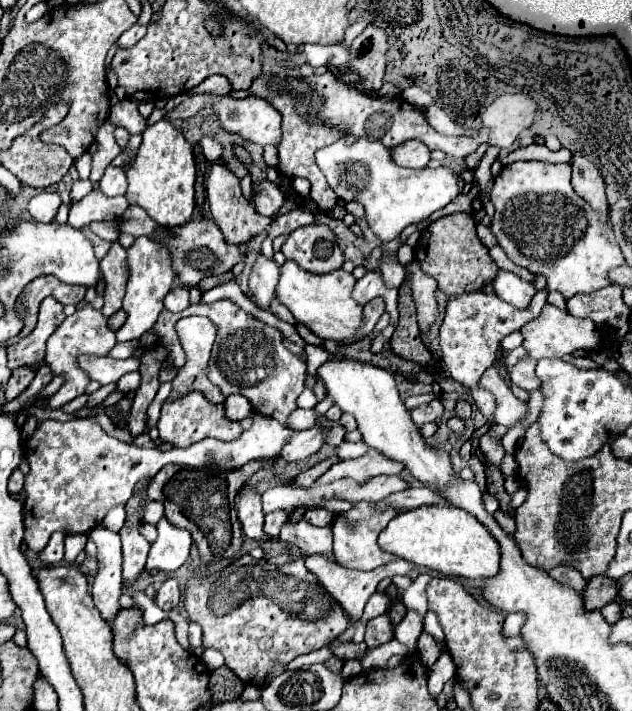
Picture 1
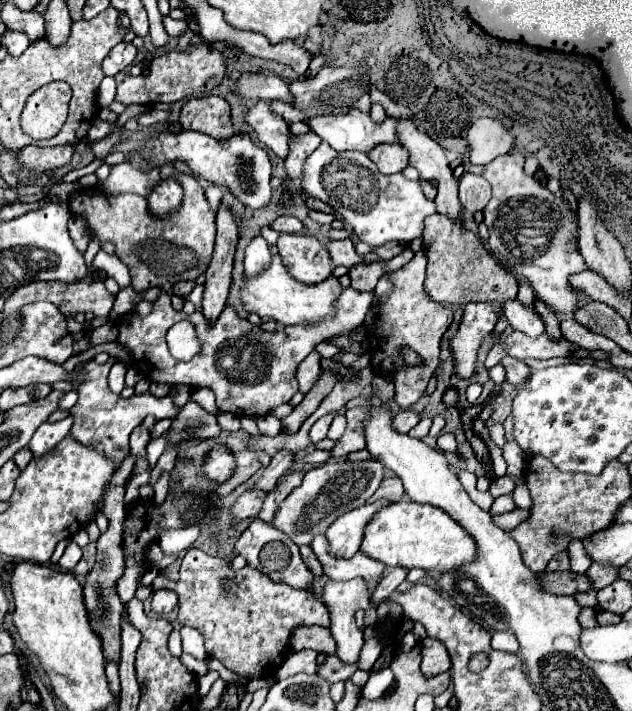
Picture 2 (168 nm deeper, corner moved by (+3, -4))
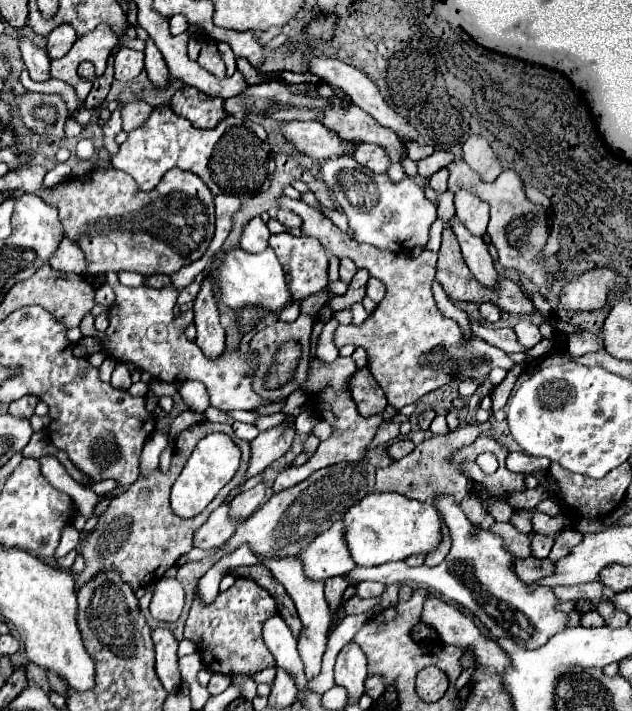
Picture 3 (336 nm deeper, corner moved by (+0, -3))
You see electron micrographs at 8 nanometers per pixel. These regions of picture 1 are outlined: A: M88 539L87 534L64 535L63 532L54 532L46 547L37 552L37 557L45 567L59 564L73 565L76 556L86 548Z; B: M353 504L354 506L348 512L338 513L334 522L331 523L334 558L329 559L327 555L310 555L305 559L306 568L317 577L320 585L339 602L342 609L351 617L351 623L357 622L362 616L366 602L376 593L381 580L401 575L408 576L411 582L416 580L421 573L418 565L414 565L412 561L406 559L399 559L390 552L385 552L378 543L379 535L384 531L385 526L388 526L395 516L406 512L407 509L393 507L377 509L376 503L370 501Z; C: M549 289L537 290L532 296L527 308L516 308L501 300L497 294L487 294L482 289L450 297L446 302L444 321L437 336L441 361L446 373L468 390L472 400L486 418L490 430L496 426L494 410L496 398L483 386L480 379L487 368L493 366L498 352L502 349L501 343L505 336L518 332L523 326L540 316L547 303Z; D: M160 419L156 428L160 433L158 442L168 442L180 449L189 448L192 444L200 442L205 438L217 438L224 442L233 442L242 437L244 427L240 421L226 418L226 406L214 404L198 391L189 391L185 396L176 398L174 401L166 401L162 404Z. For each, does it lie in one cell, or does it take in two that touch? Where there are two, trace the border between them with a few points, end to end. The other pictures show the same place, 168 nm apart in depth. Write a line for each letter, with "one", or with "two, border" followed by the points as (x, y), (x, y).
A: two, border (65, 535), (62, 557), (64, 563)
B: two, border (333, 558), (345, 567), (364, 570), (374, 569), (395, 558), (399, 559)
C: one
D: one

